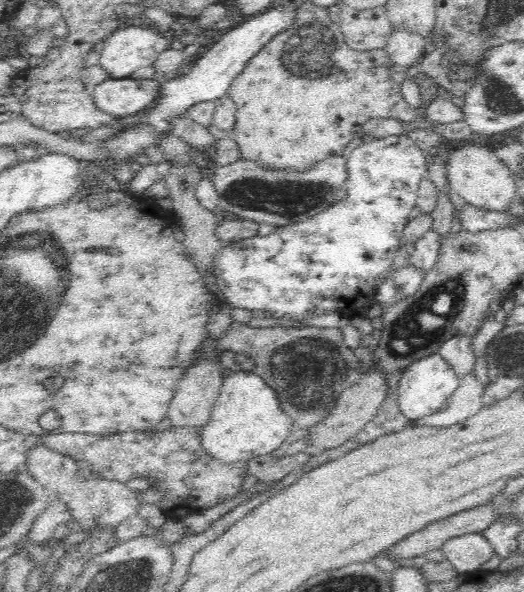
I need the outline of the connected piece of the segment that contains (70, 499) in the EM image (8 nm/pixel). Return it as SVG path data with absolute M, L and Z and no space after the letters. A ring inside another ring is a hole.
M36 446L27 451L28 472L47 488L52 496L62 501L71 512L74 521L80 524L80 529L92 531L101 527L118 527L128 517L137 514L143 503L160 506L165 501L164 492L158 492L150 487L138 494L121 481L109 480L102 477L83 479L77 477L78 461L63 453L48 449L46 446Z

